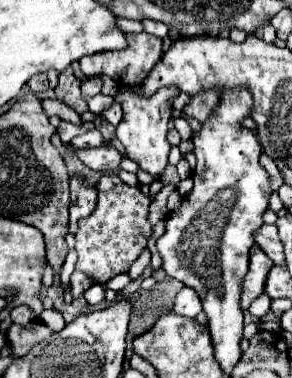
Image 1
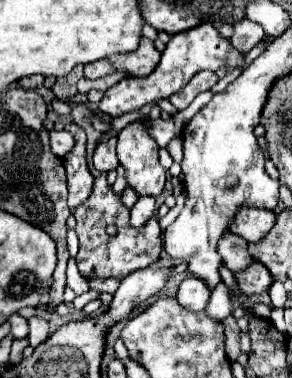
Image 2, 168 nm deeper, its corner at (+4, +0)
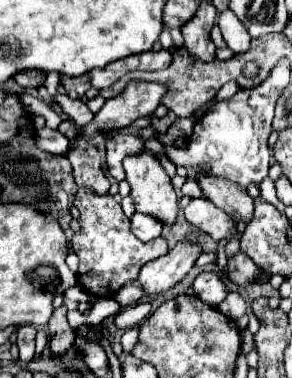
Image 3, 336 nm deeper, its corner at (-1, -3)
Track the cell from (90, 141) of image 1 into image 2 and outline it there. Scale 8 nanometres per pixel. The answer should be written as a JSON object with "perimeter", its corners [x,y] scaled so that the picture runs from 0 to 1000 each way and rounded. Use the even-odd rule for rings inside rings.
{"perimeter":[[[171,344],[171,386],[178,386],[178,402],[199,413],[199,418],[219,418],[226,402],[247,397],[247,381],[260,381],[247,370],[247,354],[226,349],[226,344]]]}

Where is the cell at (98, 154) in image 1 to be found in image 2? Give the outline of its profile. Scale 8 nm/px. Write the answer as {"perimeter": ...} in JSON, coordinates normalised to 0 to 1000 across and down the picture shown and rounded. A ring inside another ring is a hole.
{"perimeter":[[[377,360],[349,381],[329,386],[322,397],[322,444],[336,455],[377,455],[404,444],[404,418],[397,418],[397,360]]]}

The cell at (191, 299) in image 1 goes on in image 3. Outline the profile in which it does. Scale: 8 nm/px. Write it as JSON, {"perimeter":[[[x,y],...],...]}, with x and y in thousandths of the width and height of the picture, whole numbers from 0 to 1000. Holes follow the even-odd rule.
{"perimeter":[[[736,717],[682,722],[661,749],[661,765],[675,770],[675,786],[695,791],[723,812],[743,812],[784,775],[764,728],[743,728]]]}

